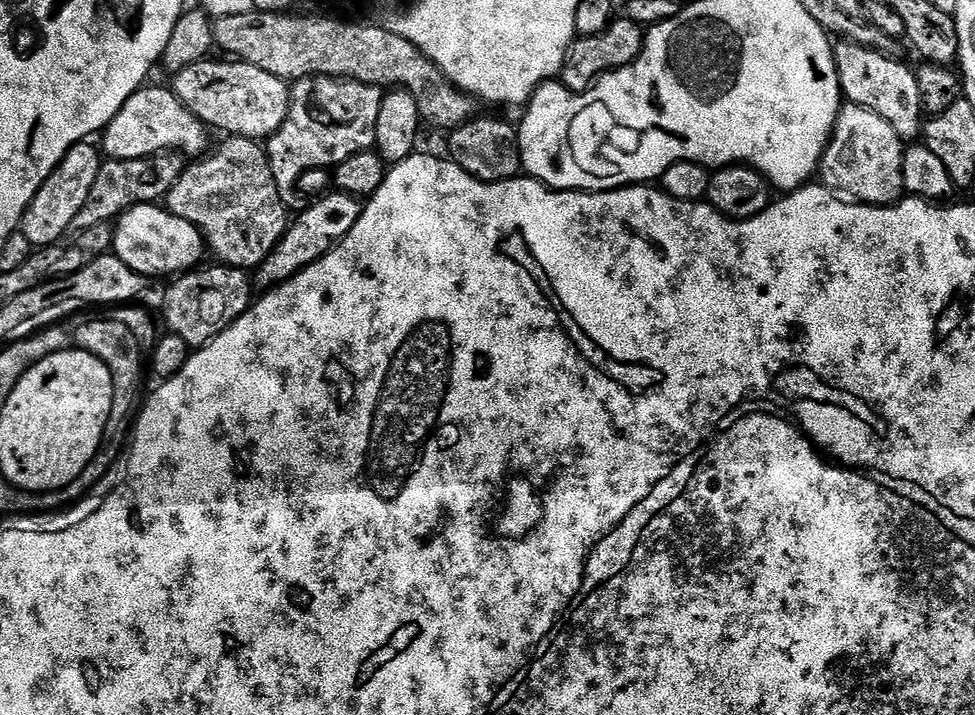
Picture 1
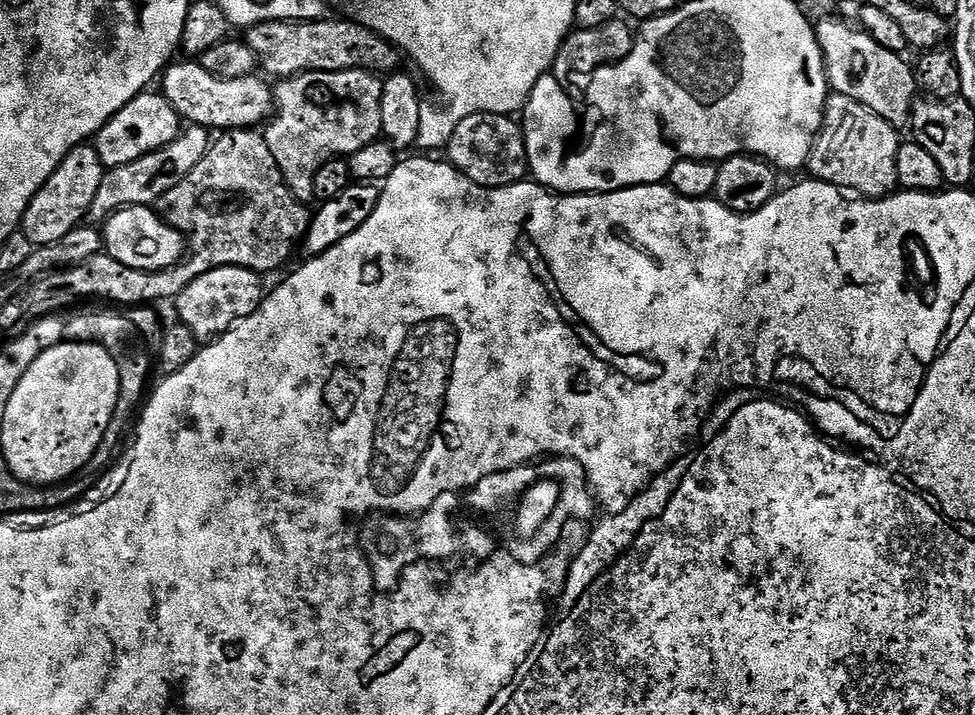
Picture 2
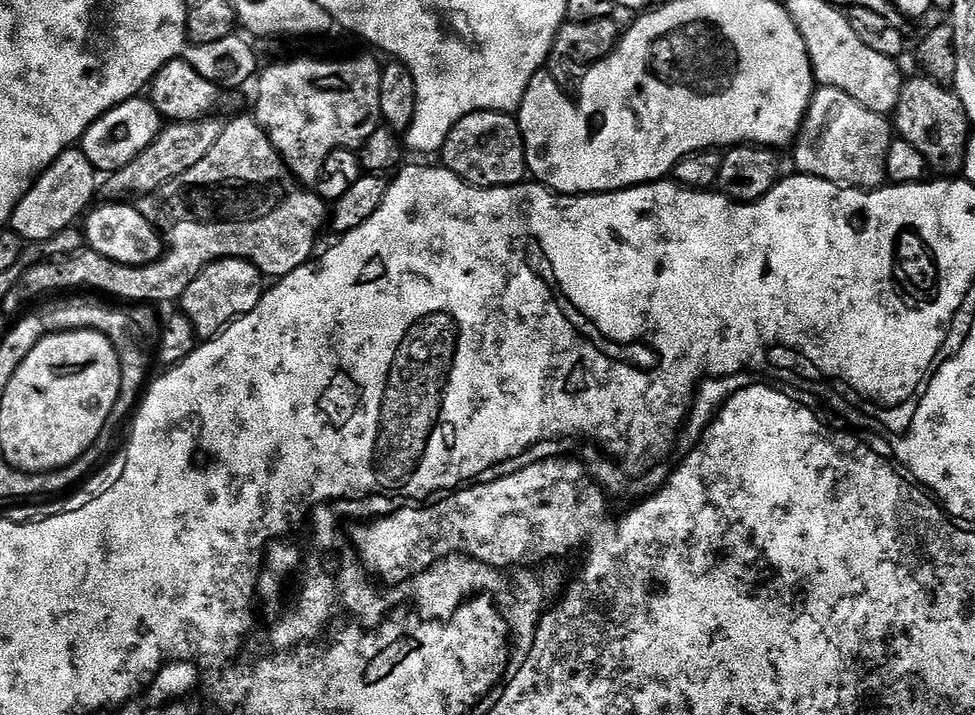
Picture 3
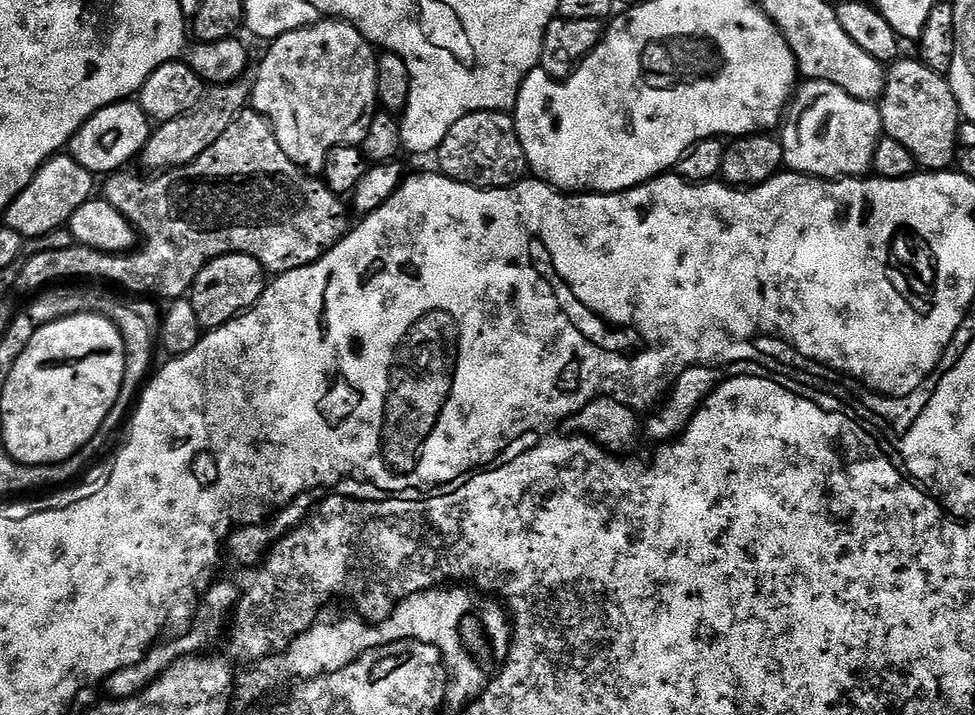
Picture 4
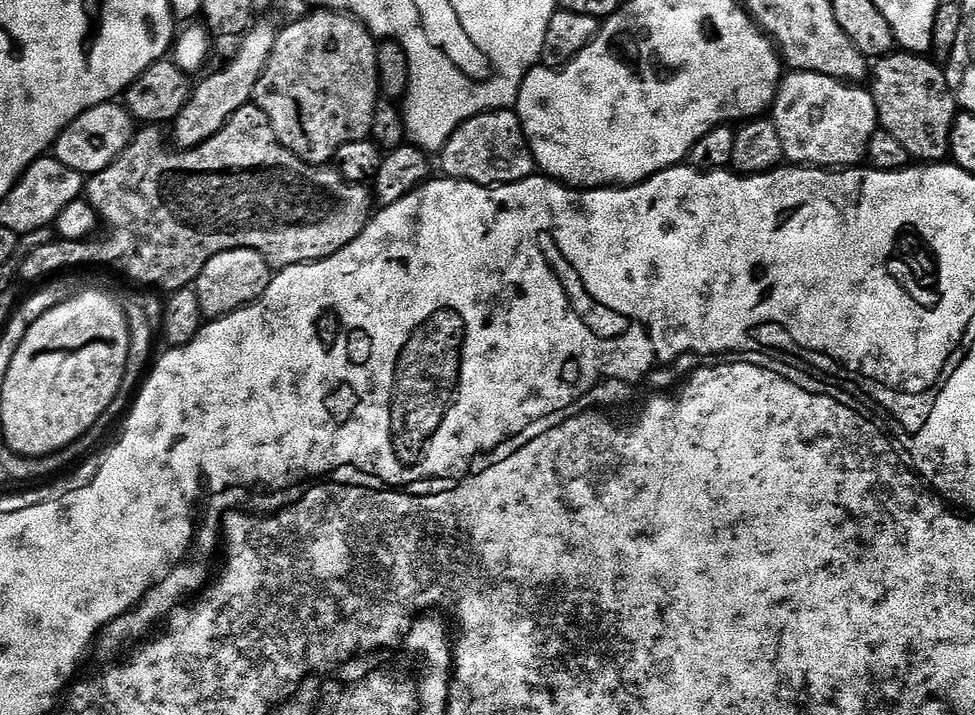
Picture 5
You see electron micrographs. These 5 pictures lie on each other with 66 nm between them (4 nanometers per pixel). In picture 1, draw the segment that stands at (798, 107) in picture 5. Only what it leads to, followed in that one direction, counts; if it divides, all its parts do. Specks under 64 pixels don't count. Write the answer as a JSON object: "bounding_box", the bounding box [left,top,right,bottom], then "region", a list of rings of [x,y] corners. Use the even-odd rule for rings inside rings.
{"bounding_box":[818,103,905,206],"region":[[[845,103],[840,109],[840,117],[836,119],[836,128],[832,131],[832,139],[829,140],[824,157],[820,160],[818,169],[819,179],[825,188],[844,198],[851,198],[861,204],[874,204],[877,206],[891,206],[905,199],[904,183],[902,182],[902,158],[905,145],[899,134],[878,114],[874,114],[868,108],[857,104]]]}

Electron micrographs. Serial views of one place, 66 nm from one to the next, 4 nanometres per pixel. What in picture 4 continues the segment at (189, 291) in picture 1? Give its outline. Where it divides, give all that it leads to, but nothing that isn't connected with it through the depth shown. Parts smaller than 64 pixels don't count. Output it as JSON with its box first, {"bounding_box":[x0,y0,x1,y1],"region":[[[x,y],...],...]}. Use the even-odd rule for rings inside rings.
{"bounding_box":[190,256,266,330],"region":[[[219,256],[217,260],[211,260],[198,274],[196,281],[192,283],[190,299],[198,314],[198,322],[201,329],[211,330],[221,328],[223,324],[228,324],[241,316],[243,312],[248,311],[256,305],[262,298],[266,287],[266,273],[264,267],[260,265],[252,256]]]}

